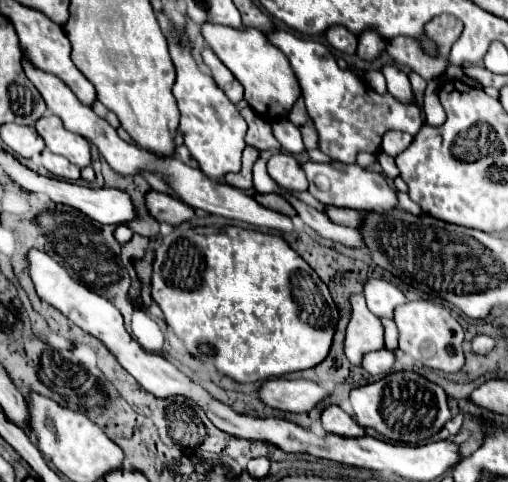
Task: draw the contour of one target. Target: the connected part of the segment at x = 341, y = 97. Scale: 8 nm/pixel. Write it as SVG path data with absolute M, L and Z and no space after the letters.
M284 29L270 31L266 39L290 59L302 87L308 115L312 117L320 135L320 151L330 155L334 161L356 163L358 151L380 151L382 135L388 129L416 135L418 129L424 125L422 109L418 105L402 105L390 93L376 93L372 87L368 87L368 83L352 75L348 69L340 69L334 55L322 43L300 39Z

